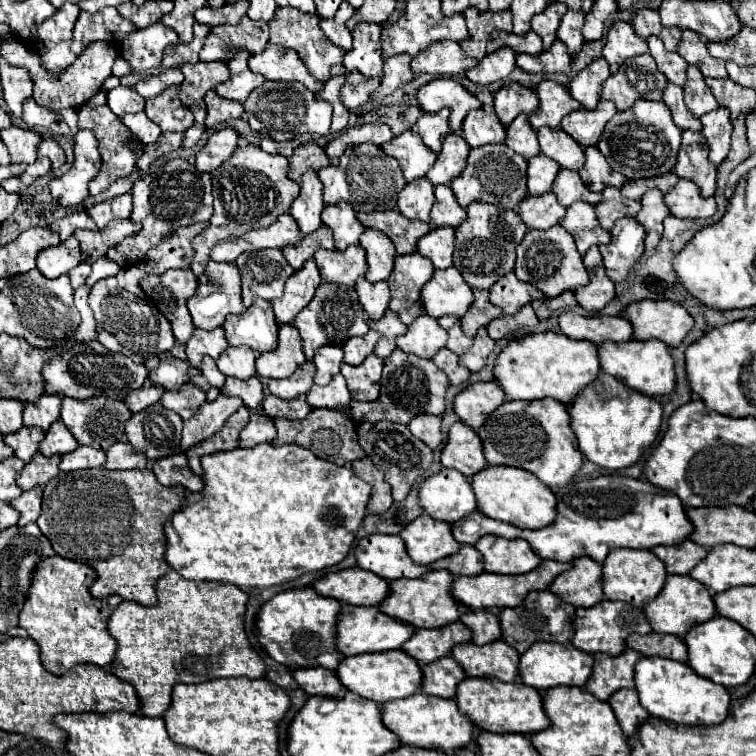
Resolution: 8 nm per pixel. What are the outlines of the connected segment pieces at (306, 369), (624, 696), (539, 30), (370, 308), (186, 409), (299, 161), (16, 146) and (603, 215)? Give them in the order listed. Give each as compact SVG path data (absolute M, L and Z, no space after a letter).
M307 361L291 377L287 377L283 381L269 381L267 387L269 387L269 393L273 393L281 399L295 399L313 387L313 377L315 377L315 365L311 361Z
M621 689L611 699L609 705L613 707L619 725L625 735L635 735L635 731L651 717L649 711L645 711L639 703L635 689Z
M551 3L543 13L535 15L535 19L531 21L531 29L543 39L545 49L549 49L553 45L553 41L557 39L557 27L565 13L567 13L567 5Z
M359 279L355 289L357 289L363 309L369 313L369 319L379 321L389 307L391 295L389 295L387 283L369 283L367 279Z
M185 383L177 393L165 391L161 397L161 405L179 413L185 421L197 413L197 409L203 401L205 401L205 393L191 383Z
M307 143L297 147L293 157L289 159L289 175L293 181L301 183L301 177L305 175L307 169L319 171L321 167L327 167L327 165L329 165L329 159L325 151L317 143Z
M11 125L1 131L1 141L5 143L11 155L11 163L25 163L25 165L35 163L37 147L41 143L41 135L37 131Z
M607 187L603 191L603 199L595 207L595 211L597 211L597 219L599 219L601 227L605 231L611 231L617 219L621 219L621 217L635 217L641 211L641 203L623 197L619 193L619 189Z

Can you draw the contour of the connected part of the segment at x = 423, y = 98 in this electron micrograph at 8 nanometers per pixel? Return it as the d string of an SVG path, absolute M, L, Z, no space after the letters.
M443 77L421 87L417 93L417 99L419 99L423 111L427 111L427 113L441 111L445 107L451 109L451 131L453 133L461 133L465 115L469 111L481 107L479 99L475 95L471 95L465 87L461 87L457 81L443 79Z

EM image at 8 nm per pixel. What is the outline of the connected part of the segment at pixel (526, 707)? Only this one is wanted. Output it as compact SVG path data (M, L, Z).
M467 677L463 683L459 683L455 697L457 697L457 705L461 713L469 715L477 727L491 731L491 733L533 735L549 727L549 717L545 715L541 693L521 681L503 683L491 677L483 677L483 679Z

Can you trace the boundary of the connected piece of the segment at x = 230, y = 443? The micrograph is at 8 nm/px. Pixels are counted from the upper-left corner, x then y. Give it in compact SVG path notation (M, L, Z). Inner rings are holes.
M241 407L235 415L231 415L231 419L227 419L227 423L209 439L193 445L185 455L189 459L189 467L191 471L195 471L197 475L203 475L203 467L201 467L201 457L209 455L209 453L217 453L217 451L231 451L239 447L239 433L241 429L249 423L249 409Z

